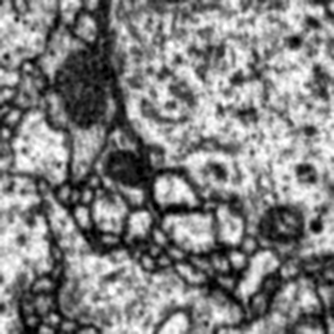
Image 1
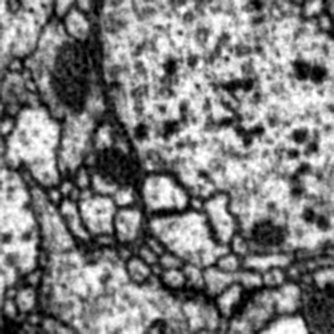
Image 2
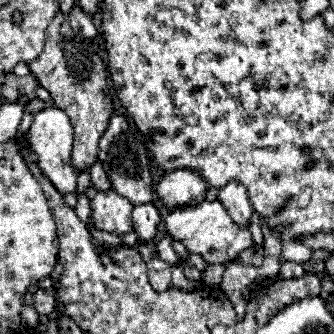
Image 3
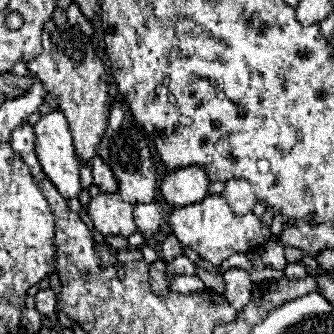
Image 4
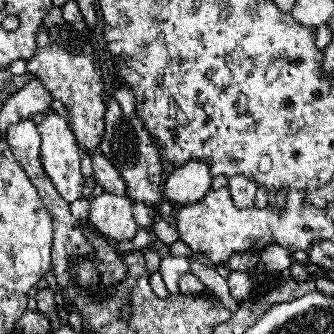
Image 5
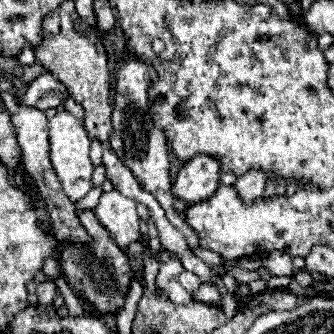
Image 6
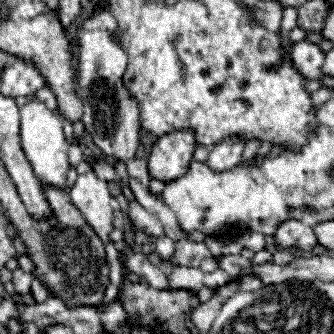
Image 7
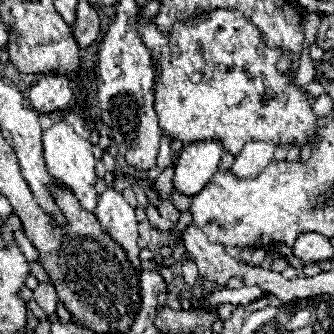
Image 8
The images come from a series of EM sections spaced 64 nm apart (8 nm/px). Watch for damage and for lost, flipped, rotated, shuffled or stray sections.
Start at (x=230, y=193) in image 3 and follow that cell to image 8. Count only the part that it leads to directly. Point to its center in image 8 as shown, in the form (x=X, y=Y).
(x=256, y=157)

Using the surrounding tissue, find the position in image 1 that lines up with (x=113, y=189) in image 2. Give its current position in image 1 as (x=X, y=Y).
(x=126, y=188)

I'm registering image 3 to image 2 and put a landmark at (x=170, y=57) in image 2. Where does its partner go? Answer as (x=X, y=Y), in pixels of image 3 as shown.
(x=178, y=54)

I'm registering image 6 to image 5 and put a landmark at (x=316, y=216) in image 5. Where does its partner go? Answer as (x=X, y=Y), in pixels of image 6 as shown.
(x=320, y=224)

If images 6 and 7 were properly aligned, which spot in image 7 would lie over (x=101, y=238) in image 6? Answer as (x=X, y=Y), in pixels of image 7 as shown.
(x=74, y=223)

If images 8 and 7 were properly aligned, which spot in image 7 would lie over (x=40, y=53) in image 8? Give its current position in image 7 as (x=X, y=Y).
(x=19, y=34)

